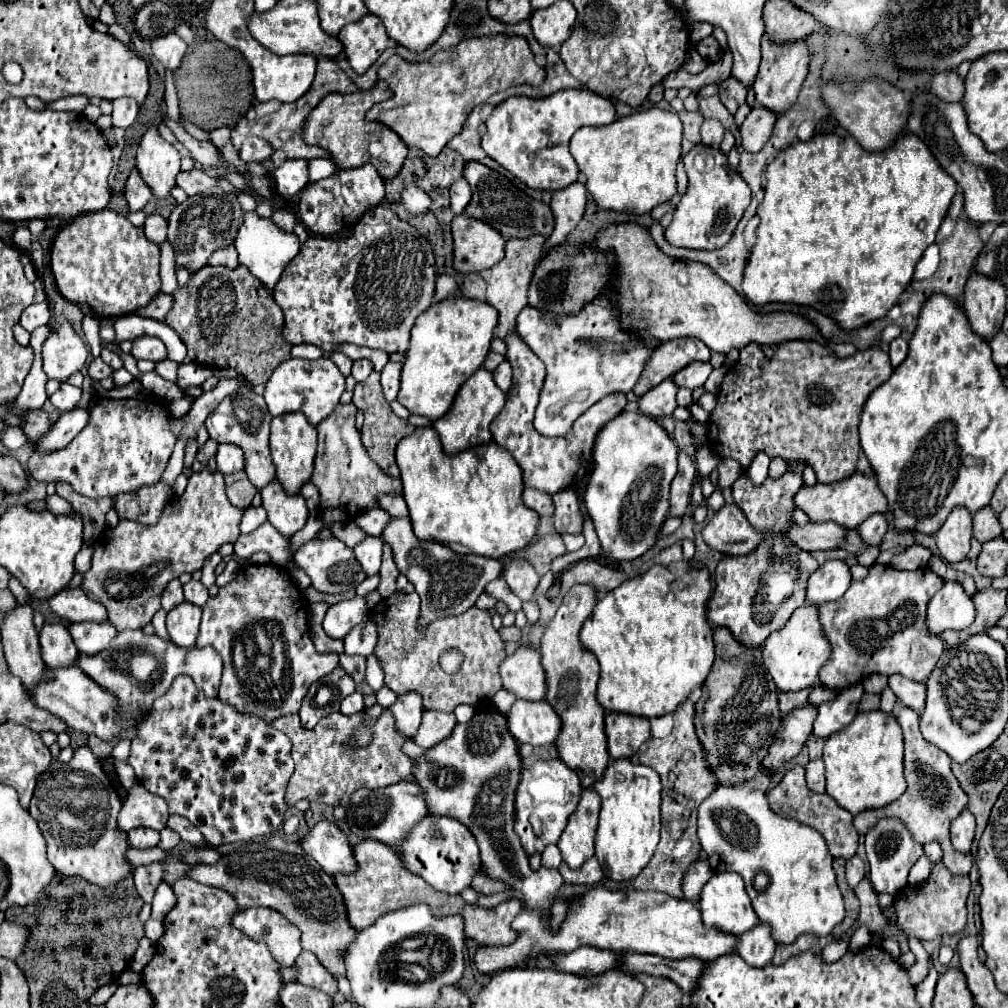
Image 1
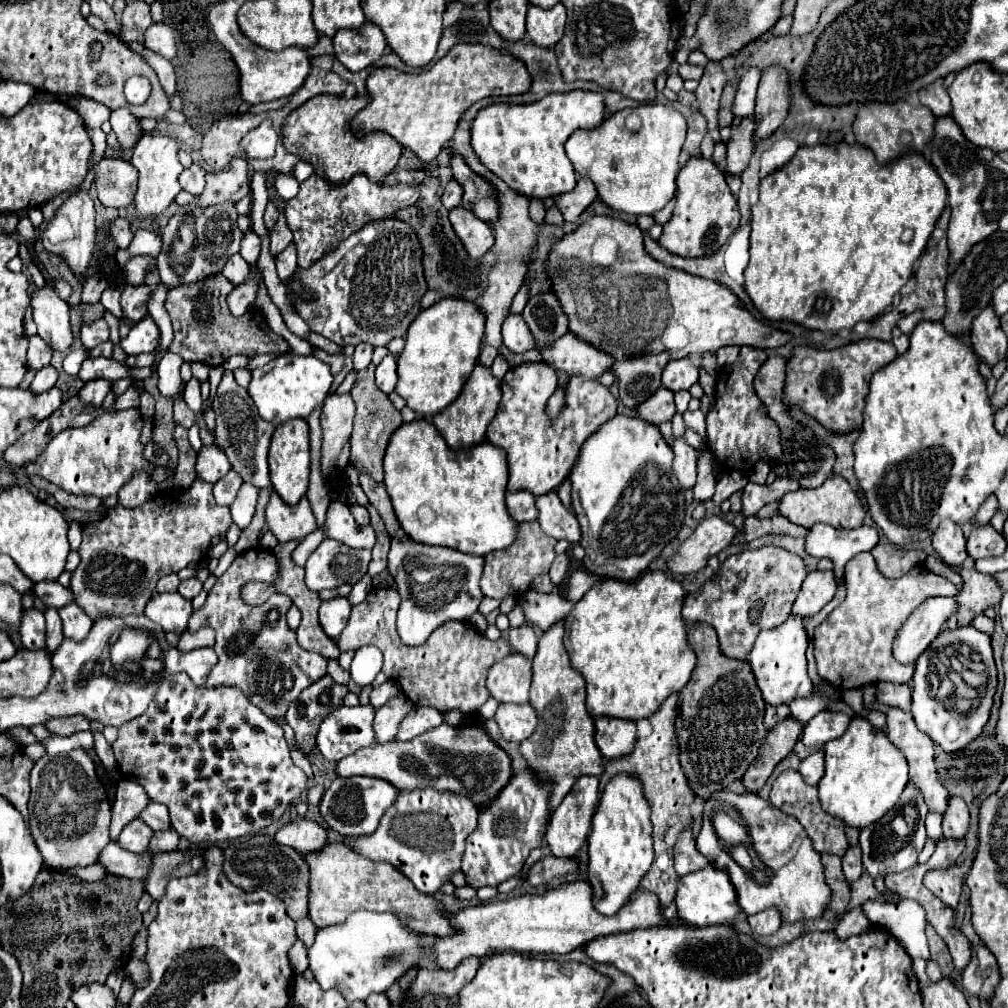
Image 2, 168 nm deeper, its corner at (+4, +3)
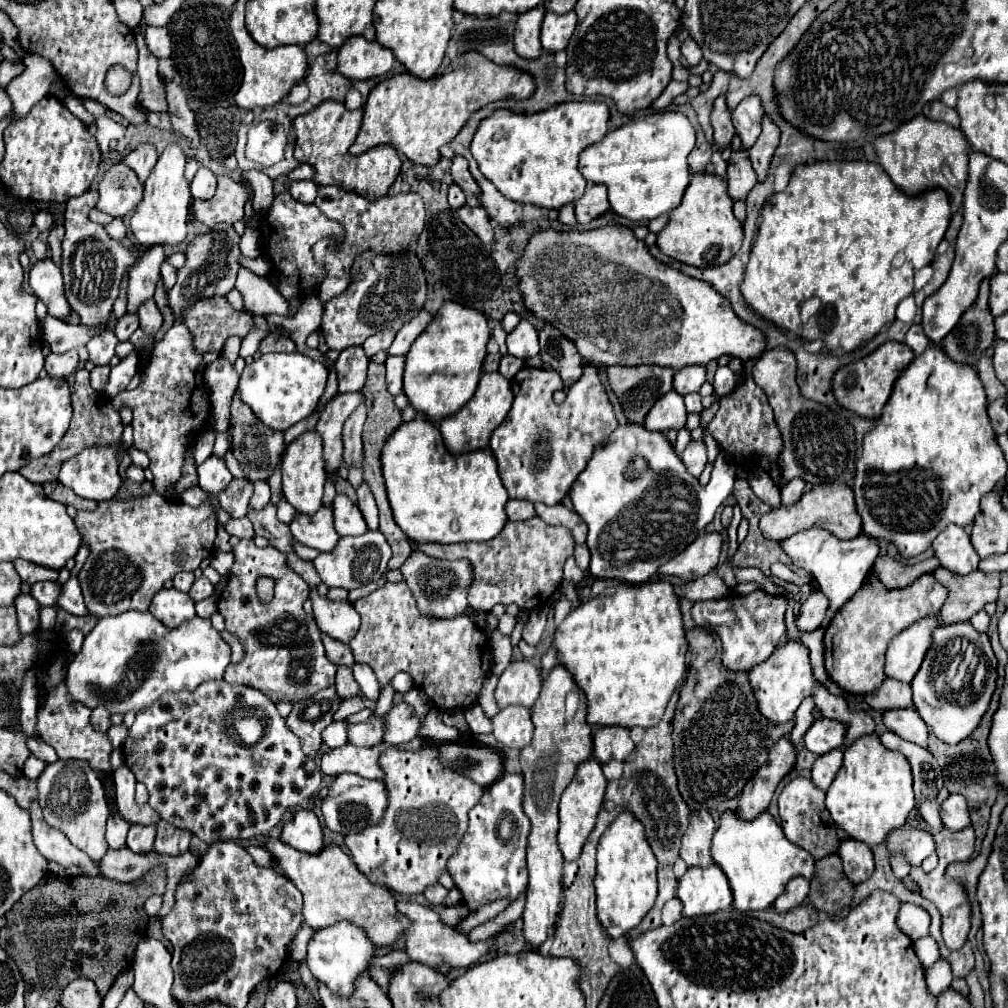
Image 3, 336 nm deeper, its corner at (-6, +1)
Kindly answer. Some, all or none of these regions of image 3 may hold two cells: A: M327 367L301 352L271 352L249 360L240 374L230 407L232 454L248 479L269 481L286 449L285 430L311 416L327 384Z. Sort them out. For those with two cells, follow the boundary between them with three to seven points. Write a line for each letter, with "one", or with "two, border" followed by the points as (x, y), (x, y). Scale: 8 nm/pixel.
A: two, border (237, 390), (237, 396), (240, 401), (264, 425), (284, 432)

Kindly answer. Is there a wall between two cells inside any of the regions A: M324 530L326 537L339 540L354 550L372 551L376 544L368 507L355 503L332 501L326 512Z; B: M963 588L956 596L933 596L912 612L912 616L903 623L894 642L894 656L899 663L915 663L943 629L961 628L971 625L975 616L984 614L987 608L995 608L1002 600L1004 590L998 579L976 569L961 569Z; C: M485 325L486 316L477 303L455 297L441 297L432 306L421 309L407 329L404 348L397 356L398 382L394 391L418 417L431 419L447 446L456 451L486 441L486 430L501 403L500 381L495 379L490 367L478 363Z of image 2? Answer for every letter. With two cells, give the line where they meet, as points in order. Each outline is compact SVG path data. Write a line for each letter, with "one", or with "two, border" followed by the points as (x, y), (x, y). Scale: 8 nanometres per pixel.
A: two, border (350, 504), (349, 509), (354, 519), (360, 524), (369, 525)
B: two, border (956, 596), (958, 607), (945, 622), (946, 628)
C: two, border (477, 362), (464, 381), (456, 398), (431, 418)

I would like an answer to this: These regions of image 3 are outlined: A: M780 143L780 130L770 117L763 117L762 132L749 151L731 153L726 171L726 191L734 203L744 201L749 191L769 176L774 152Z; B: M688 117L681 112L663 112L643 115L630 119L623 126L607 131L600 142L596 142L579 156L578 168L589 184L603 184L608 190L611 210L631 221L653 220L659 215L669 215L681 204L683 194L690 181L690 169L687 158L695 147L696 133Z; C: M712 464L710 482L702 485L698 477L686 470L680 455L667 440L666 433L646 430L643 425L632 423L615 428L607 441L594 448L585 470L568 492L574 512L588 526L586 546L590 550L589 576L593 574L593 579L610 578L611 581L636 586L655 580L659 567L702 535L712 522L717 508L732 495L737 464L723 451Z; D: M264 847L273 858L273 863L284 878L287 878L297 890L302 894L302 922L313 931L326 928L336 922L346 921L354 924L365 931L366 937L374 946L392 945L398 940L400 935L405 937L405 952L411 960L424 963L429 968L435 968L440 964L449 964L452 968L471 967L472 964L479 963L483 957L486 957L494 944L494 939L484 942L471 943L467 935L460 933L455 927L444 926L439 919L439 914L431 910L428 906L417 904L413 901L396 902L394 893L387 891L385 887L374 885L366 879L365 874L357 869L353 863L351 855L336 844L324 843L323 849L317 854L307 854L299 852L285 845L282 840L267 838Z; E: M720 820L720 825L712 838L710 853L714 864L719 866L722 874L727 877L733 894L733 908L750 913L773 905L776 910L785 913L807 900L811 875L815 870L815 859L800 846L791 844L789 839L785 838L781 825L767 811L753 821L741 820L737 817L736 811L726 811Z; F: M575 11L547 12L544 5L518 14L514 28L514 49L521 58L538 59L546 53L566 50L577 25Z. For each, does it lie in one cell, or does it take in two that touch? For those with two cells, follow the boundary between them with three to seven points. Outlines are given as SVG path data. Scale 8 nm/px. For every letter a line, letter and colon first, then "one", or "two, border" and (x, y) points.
A: two, border (748, 151), (747, 156), (757, 183)
B: one
C: one
D: two, border (396, 902), (396, 908), (409, 920), (404, 933)
E: two, border (809, 879), (802, 875), (791, 877), (773, 904)
F: two, border (546, 11), (539, 30), (540, 44), (544, 51)

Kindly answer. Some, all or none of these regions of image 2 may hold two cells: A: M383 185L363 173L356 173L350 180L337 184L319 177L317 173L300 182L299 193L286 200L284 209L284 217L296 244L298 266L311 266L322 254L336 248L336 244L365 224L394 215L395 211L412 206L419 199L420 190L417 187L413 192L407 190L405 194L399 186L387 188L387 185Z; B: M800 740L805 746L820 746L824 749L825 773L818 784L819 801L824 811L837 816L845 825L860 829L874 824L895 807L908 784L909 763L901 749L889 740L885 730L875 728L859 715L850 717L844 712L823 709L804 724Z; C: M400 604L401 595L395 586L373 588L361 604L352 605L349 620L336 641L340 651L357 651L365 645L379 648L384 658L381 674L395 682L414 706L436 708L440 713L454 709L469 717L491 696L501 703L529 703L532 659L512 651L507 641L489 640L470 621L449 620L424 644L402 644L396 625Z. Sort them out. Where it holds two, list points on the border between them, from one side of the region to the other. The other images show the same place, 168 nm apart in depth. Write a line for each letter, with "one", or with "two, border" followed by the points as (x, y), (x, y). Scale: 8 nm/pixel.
A: one
B: two, border (852, 717), (844, 731), (837, 737), (829, 740), (823, 747)
C: two, border (512, 651), (495, 661), (487, 671), (485, 684), (491, 695)

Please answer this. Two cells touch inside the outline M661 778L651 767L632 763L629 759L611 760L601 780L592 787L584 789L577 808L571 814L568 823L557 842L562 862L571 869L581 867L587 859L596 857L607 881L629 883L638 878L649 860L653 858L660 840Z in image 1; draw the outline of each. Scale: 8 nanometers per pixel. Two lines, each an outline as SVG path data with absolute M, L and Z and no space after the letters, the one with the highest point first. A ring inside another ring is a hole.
M629 759L611 760L601 780L594 782L592 789L601 798L598 827L594 841L594 857L602 867L607 881L629 883L638 878L649 860L653 858L660 840L661 778L651 767L632 763Z
M592 787L584 789L577 808L557 842L562 862L571 869L581 867L594 856L594 841L601 807L601 798Z

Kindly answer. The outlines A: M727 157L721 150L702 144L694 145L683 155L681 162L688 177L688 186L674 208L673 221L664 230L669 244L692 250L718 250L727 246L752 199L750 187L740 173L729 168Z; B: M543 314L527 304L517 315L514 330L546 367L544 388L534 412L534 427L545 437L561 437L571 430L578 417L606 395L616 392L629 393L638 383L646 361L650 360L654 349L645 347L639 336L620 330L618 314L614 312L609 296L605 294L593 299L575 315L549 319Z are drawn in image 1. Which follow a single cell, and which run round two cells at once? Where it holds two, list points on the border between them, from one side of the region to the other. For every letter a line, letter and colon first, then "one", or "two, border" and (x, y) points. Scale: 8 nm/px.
A: one
B: one

